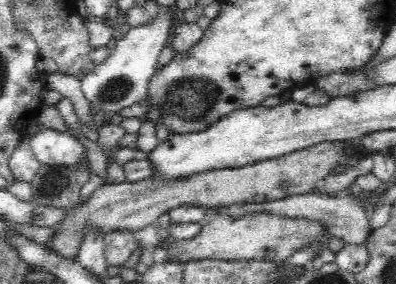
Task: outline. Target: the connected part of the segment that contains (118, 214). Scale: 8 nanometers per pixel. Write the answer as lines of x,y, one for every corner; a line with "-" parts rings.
346,141
343,142
322,142
308,149
298,150
291,154
284,154
277,158
256,162
240,168
230,168
222,170
208,170
200,174
190,174
183,177
176,177
169,180
168,177
145,176
139,182
128,182
122,184
103,184
88,198
80,208
69,210
68,216
54,227
54,235
45,244
52,249
56,249
65,258
76,259
78,245
81,234
86,225
94,223
98,225
104,234
113,230
125,230
128,232
138,232
156,220
163,220
165,214
170,209
182,206
202,207
205,209
222,208
222,206
232,206
232,204
262,204
264,202
274,202
287,198
288,196
304,195
318,188
322,181
338,170
342,170
339,161
347,153

